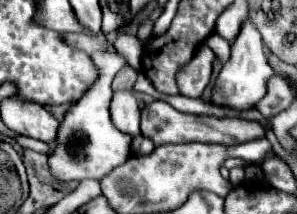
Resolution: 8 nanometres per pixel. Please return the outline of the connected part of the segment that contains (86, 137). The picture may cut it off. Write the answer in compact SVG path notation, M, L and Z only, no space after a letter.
M106 52L106 54L92 54L92 60L96 60L96 66L100 66L100 78L96 86L92 86L92 90L88 90L88 94L84 94L84 98L80 98L80 102L76 102L66 112L64 122L58 130L56 144L52 146L54 152L48 158L48 164L52 166L52 174L62 182L68 182L68 180L82 182L84 178L100 180L112 168L120 166L130 158L132 138L128 138L126 134L120 134L112 126L110 112L108 112L108 106L112 100L110 82L116 76L116 72L122 66L126 66L126 58L120 52L112 52L112 54Z

